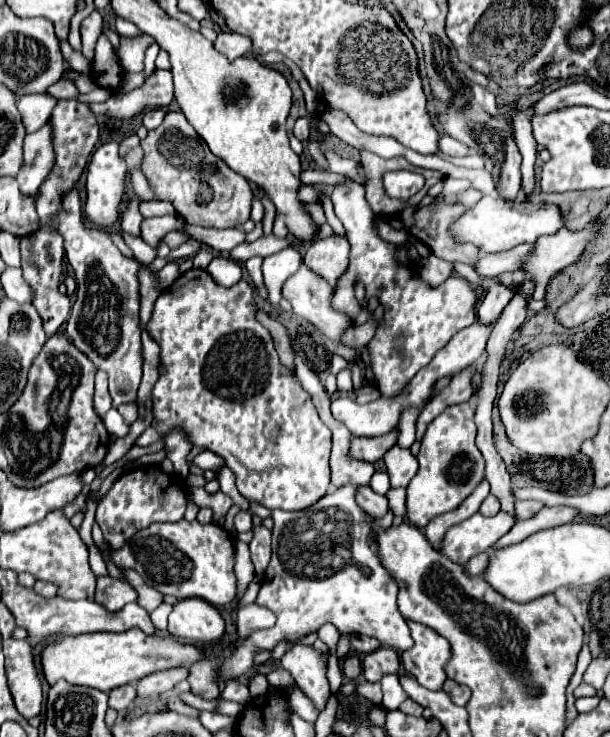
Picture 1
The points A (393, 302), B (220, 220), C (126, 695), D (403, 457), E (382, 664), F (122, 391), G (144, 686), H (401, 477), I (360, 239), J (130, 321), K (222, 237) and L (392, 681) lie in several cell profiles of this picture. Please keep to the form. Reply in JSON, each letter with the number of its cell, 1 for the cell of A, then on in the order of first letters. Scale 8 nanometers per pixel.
{"A":1,"B":2,"C":3,"D":4,"E":5,"F":6,"G":7,"H":4,"I":1,"J":6,"K":8,"L":9}

